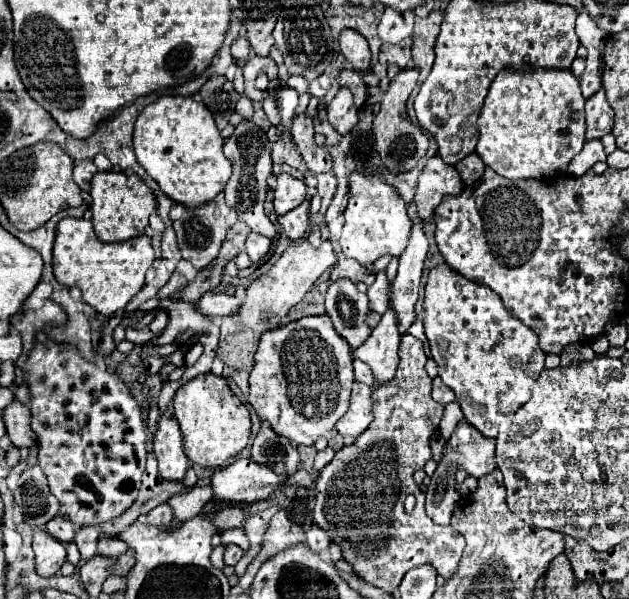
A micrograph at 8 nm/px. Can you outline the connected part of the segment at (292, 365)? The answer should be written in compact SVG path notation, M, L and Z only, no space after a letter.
M306 316L276 330L262 334L258 352L254 356L254 368L250 372L250 396L248 402L256 410L262 422L268 422L274 432L286 436L296 444L314 444L318 438L334 438L336 422L348 412L350 390L354 384L352 370L352 352L350 346L334 332L330 318L324 316Z

